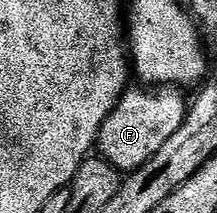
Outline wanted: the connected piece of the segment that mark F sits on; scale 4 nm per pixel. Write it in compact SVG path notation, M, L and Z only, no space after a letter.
M130 86L119 98L115 110L103 122L97 135L96 151L101 159L111 162L122 174L139 170L183 126L187 111L186 93L176 86Z

